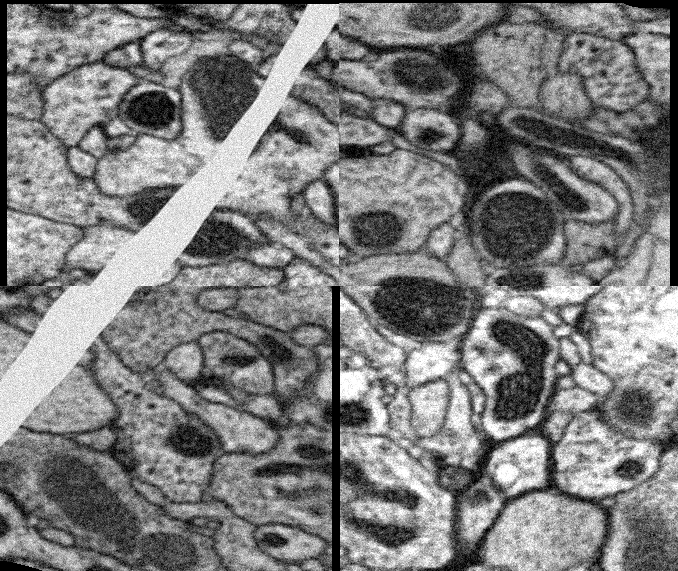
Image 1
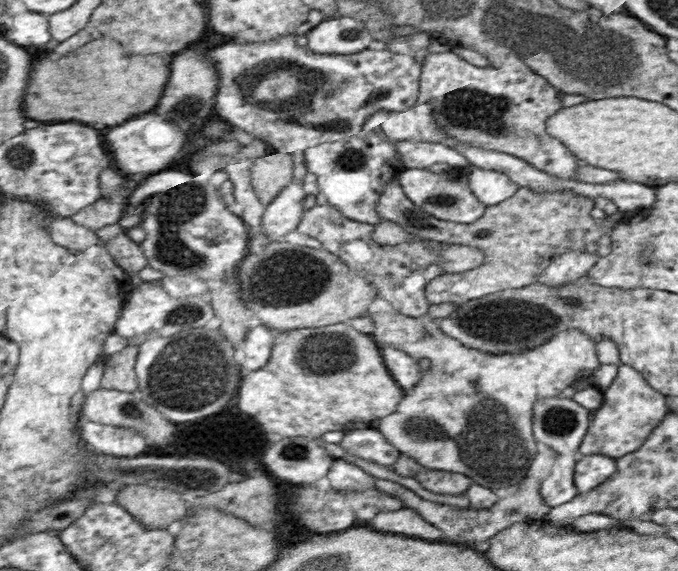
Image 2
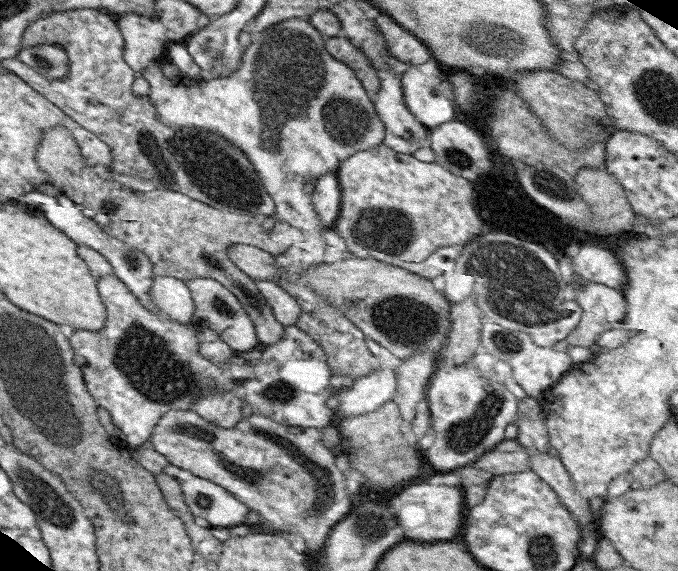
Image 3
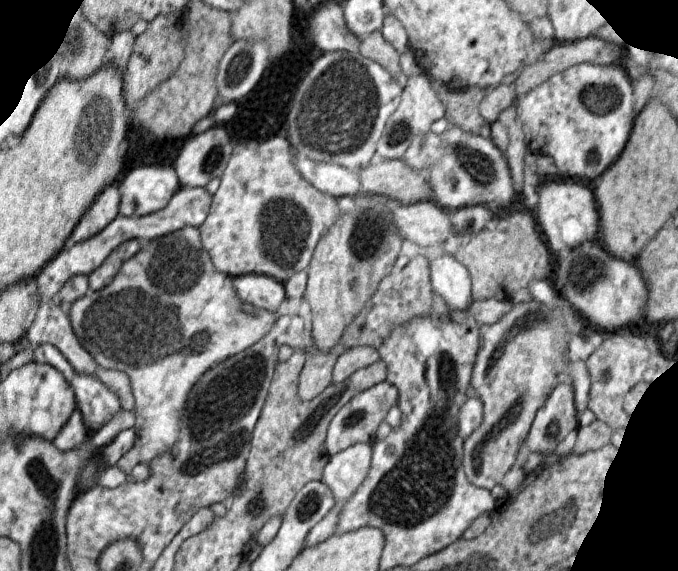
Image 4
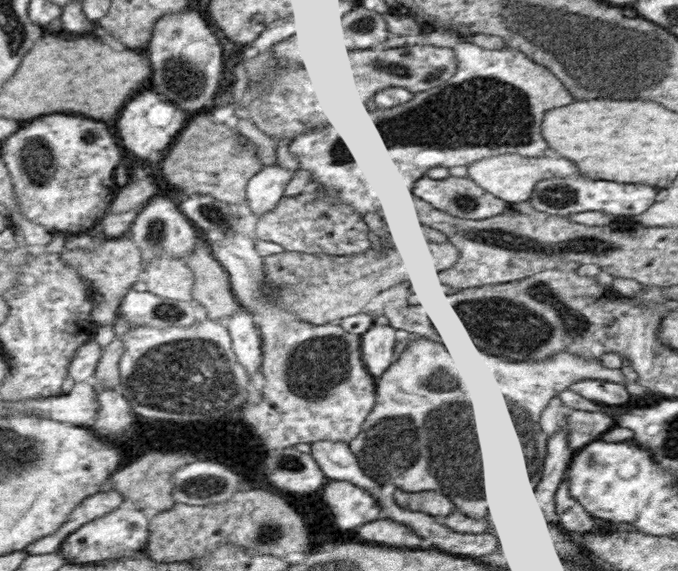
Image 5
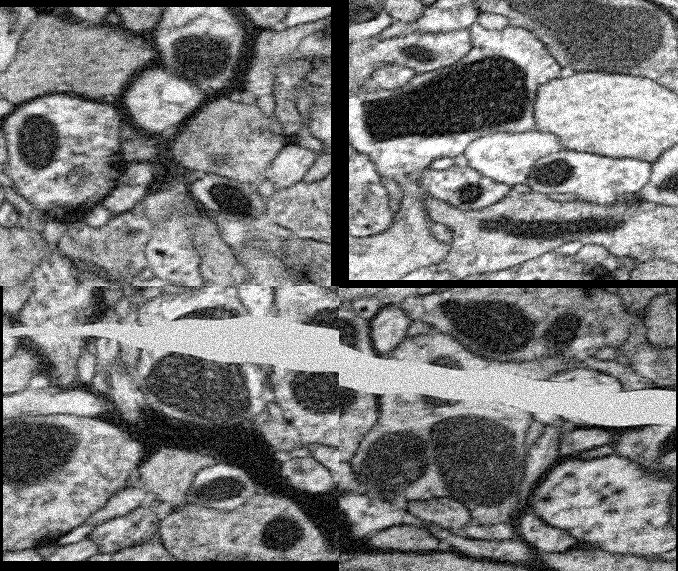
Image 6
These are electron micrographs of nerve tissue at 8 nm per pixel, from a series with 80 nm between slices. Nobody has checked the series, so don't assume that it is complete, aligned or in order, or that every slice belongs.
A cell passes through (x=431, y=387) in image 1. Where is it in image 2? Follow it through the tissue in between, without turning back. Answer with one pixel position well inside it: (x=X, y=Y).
(x=272, y=170)

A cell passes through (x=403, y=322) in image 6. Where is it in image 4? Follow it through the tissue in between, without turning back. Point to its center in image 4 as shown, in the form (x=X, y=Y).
(x=265, y=293)

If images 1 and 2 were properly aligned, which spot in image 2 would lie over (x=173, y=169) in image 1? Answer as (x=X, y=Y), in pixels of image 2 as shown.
(x=525, y=367)

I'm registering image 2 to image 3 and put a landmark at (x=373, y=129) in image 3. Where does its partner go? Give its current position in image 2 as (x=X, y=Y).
(x=391, y=436)

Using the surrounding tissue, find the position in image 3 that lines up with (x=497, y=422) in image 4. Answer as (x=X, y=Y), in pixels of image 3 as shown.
(x=215, y=447)

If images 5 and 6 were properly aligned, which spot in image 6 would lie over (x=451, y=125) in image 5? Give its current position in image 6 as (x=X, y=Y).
(x=455, y=109)

